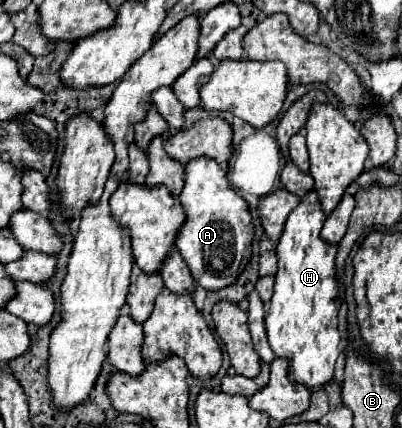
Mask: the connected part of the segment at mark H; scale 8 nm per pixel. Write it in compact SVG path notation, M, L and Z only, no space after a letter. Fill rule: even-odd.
M310 191L290 213L278 243L278 273L274 297L266 315L266 335L276 357L288 359L290 379L308 389L330 383L336 359L342 351L342 335L338 331L338 309L342 299L338 293L334 245L344 237L353 209L354 197L346 193L334 213L326 219L316 191Z

